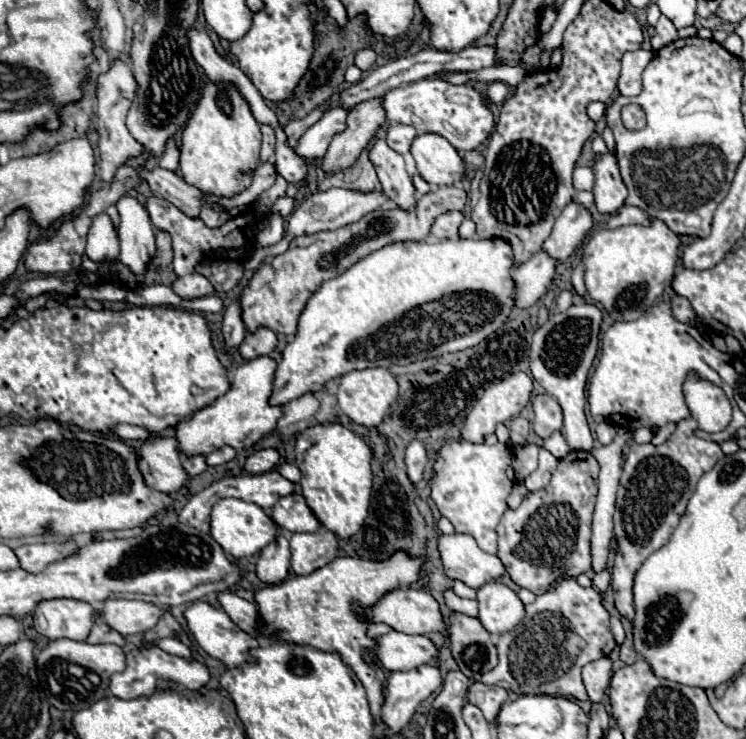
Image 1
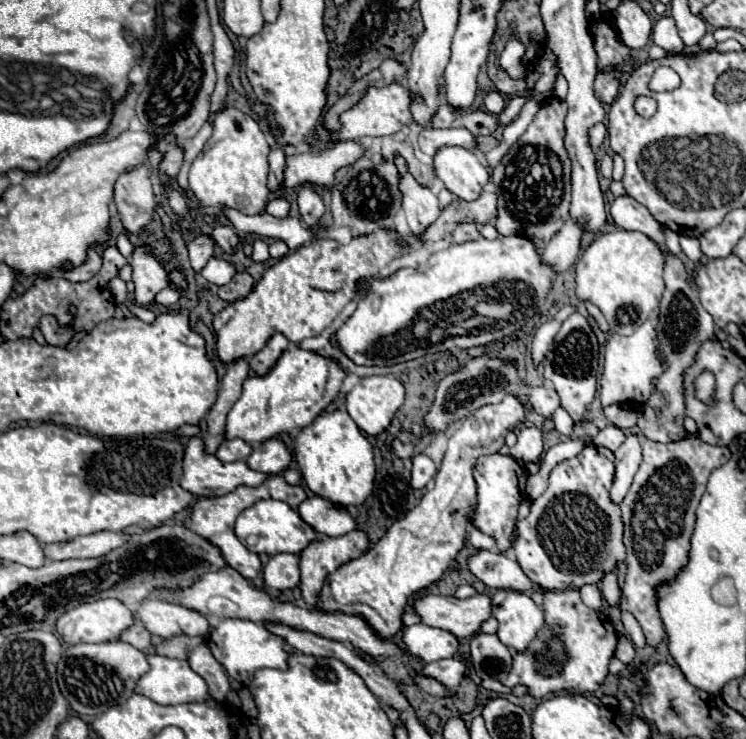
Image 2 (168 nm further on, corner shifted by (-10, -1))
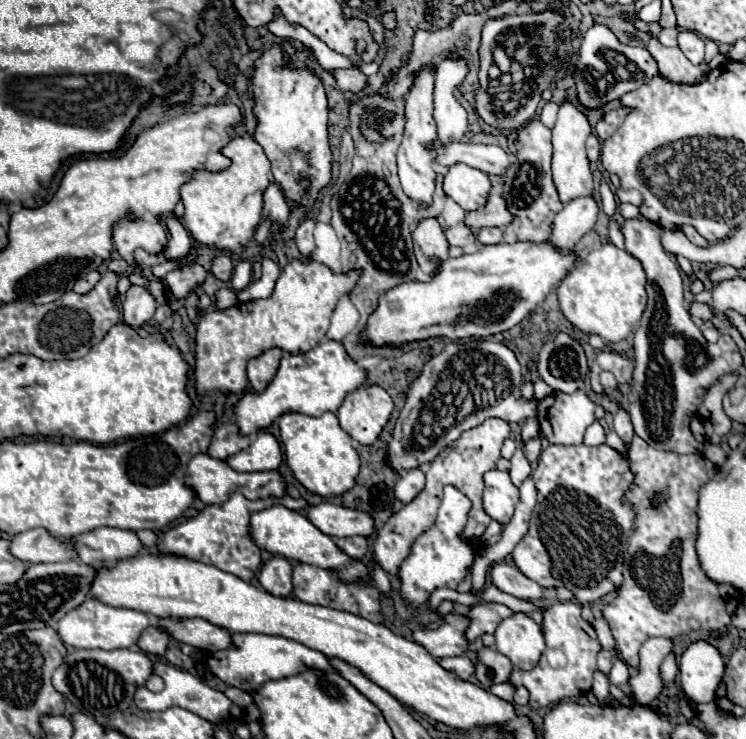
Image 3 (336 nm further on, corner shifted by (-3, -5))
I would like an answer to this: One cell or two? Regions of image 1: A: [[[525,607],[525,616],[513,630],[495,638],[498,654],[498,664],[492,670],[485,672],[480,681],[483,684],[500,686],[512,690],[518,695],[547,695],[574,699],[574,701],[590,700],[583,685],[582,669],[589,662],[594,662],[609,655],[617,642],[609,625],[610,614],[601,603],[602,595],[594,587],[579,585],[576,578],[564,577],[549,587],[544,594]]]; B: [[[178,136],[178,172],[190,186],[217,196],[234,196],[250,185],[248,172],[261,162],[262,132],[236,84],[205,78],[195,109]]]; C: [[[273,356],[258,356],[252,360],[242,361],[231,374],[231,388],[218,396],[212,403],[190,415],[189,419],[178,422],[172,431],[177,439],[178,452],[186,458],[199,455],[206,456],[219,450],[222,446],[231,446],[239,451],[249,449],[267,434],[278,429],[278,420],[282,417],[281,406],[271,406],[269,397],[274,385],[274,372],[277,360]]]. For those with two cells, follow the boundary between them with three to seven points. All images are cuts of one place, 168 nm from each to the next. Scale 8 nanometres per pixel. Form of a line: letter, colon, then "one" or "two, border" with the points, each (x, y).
A: one
B: one
C: one

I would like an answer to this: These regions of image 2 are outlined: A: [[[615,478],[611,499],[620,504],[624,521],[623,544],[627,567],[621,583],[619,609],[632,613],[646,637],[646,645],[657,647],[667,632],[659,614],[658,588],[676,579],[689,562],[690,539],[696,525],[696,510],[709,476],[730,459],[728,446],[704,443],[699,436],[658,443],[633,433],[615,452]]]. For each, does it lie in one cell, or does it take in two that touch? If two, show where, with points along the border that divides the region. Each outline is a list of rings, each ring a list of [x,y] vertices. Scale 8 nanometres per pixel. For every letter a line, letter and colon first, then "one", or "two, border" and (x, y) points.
A: two, border (641, 438), (641, 459), (620, 504)

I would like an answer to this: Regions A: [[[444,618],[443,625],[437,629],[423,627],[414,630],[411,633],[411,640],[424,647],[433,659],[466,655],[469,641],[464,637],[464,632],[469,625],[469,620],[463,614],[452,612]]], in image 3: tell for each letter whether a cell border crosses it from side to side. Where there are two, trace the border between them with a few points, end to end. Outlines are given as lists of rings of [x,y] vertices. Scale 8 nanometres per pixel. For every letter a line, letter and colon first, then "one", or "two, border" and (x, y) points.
A: one

